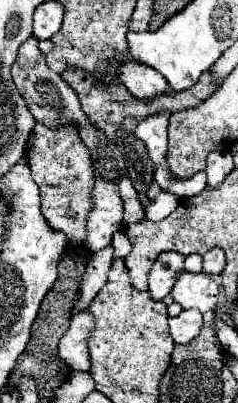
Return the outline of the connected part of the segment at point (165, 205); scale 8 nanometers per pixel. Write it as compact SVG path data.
M162 191L154 201L150 201L150 205L146 207L146 217L150 221L162 221L166 219L170 213L174 213L178 205L178 199L166 191Z

